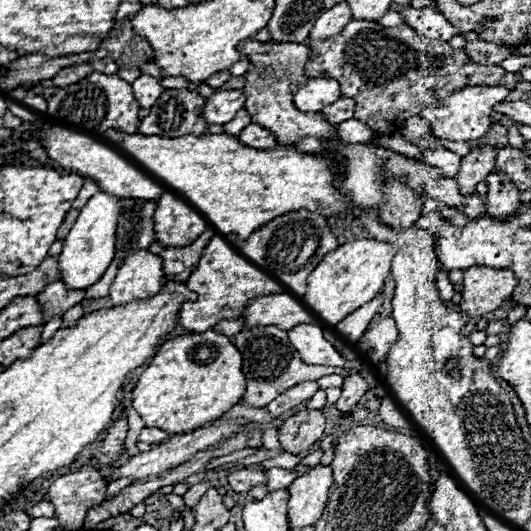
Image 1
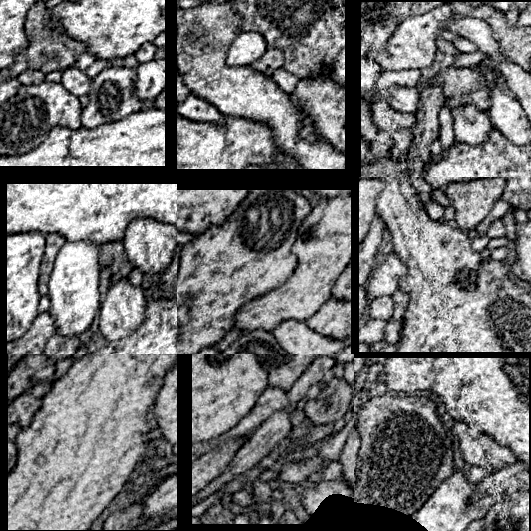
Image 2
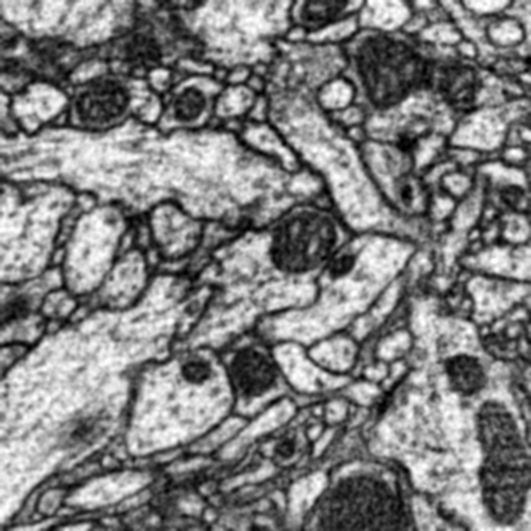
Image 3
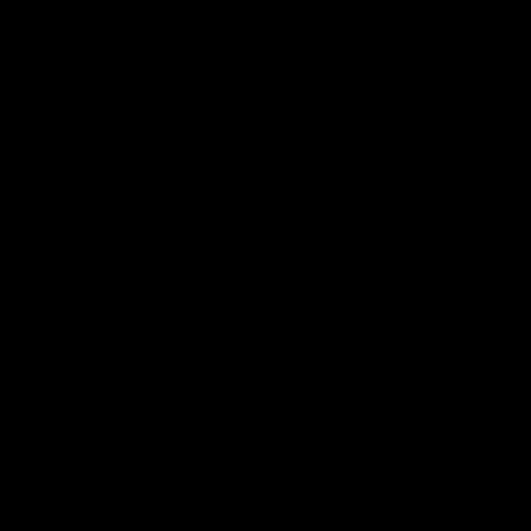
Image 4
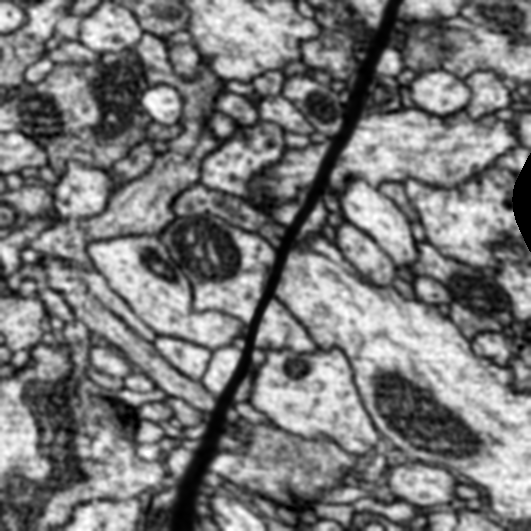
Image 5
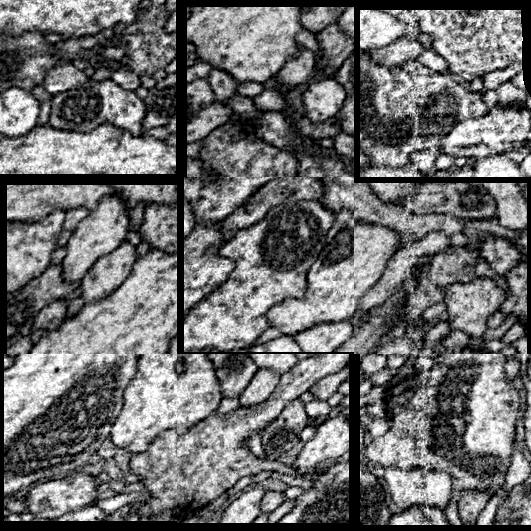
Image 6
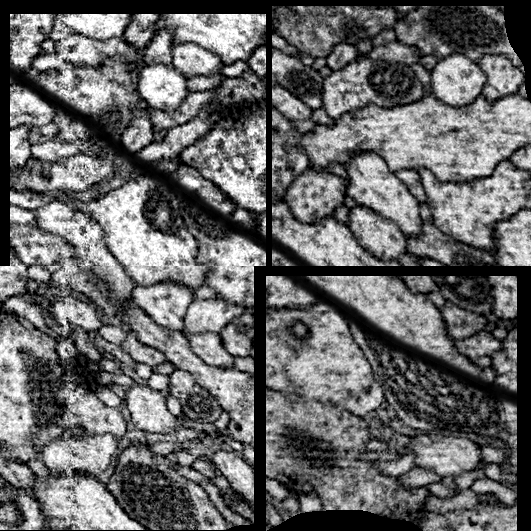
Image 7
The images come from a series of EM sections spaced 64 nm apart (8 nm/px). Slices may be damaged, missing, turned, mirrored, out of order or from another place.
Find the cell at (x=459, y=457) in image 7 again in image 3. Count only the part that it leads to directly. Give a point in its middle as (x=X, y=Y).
(x=108, y=489)

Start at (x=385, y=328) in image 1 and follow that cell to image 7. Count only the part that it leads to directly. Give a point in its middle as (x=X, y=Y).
(x=65, y=310)

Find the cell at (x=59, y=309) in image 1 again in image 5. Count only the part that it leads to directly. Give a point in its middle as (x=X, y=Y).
(x=427, y=290)

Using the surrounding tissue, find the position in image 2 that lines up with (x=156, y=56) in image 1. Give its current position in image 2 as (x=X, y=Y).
(x=78, y=48)

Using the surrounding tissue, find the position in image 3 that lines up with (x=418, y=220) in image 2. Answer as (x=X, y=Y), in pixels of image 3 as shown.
(x=434, y=300)

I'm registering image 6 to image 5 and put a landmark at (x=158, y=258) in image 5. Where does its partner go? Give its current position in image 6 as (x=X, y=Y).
(x=336, y=244)

